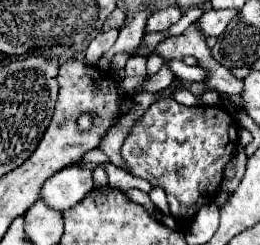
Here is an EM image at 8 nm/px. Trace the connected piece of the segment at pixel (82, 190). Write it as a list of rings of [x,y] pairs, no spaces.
[[[71,165],[45,181],[45,185],[41,187],[41,199],[49,207],[63,211],[75,207],[91,189],[93,189],[91,169]]]

